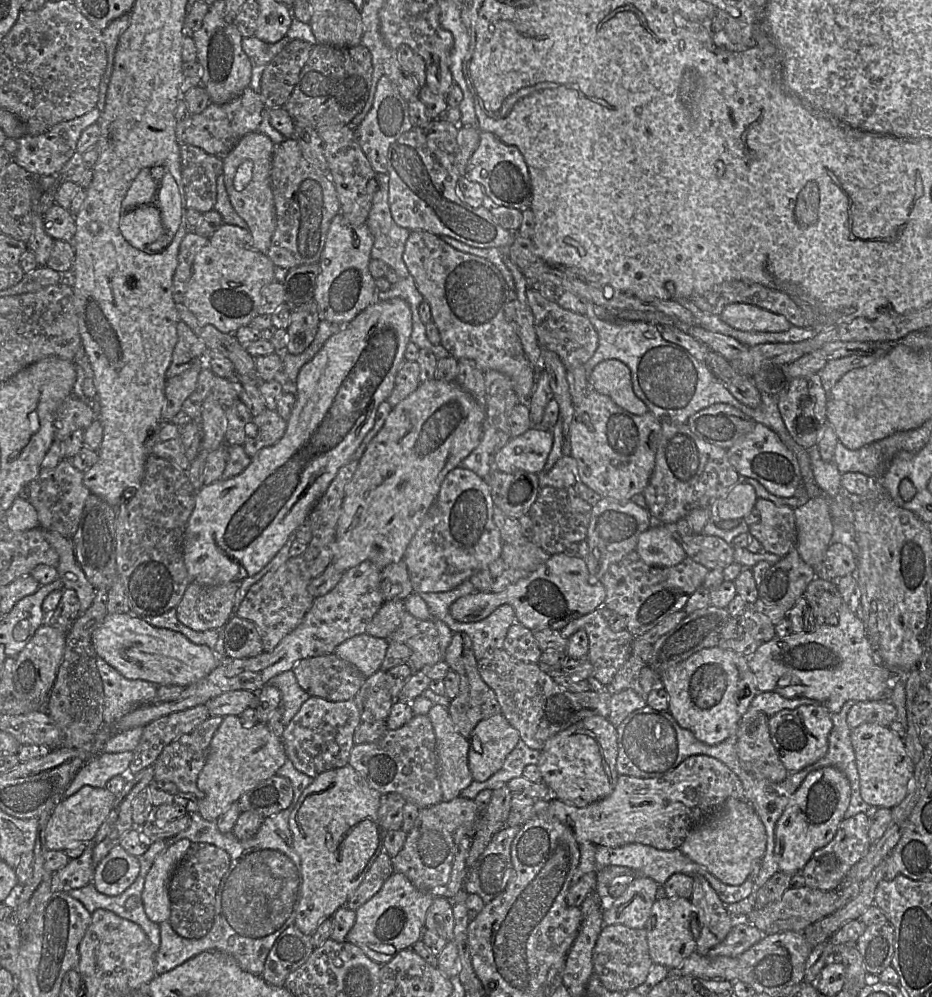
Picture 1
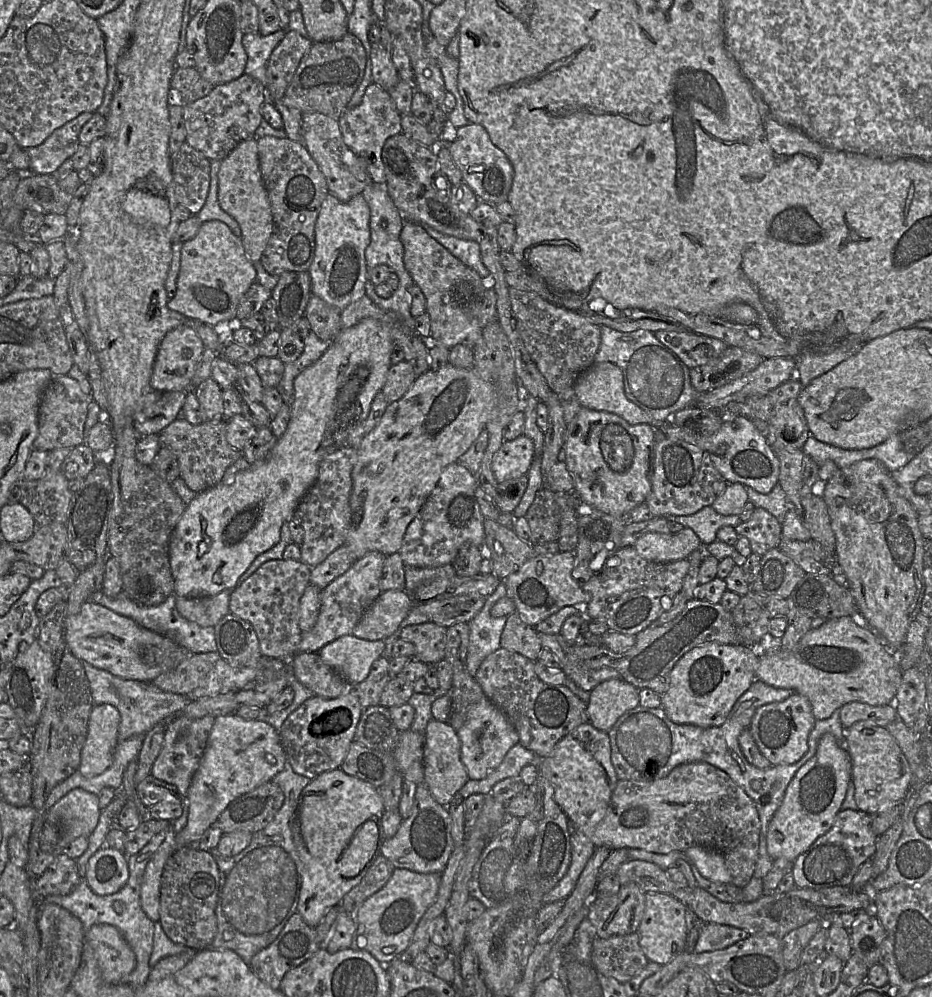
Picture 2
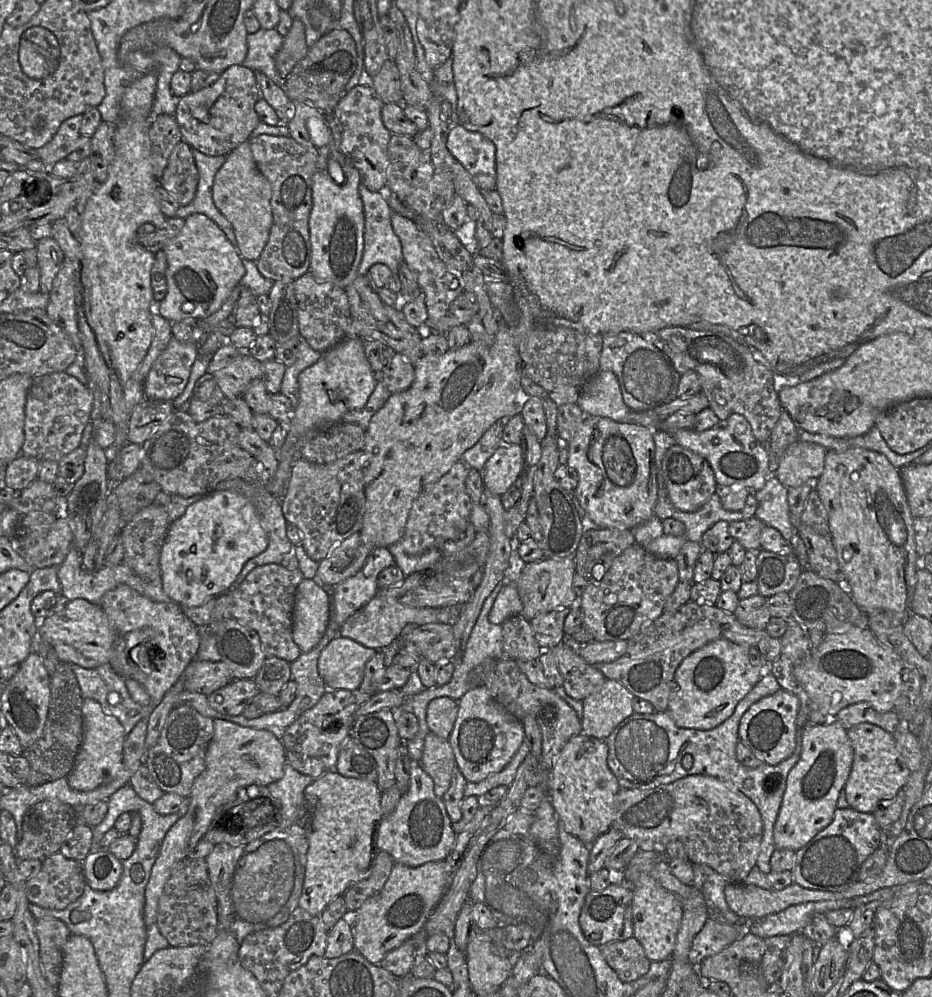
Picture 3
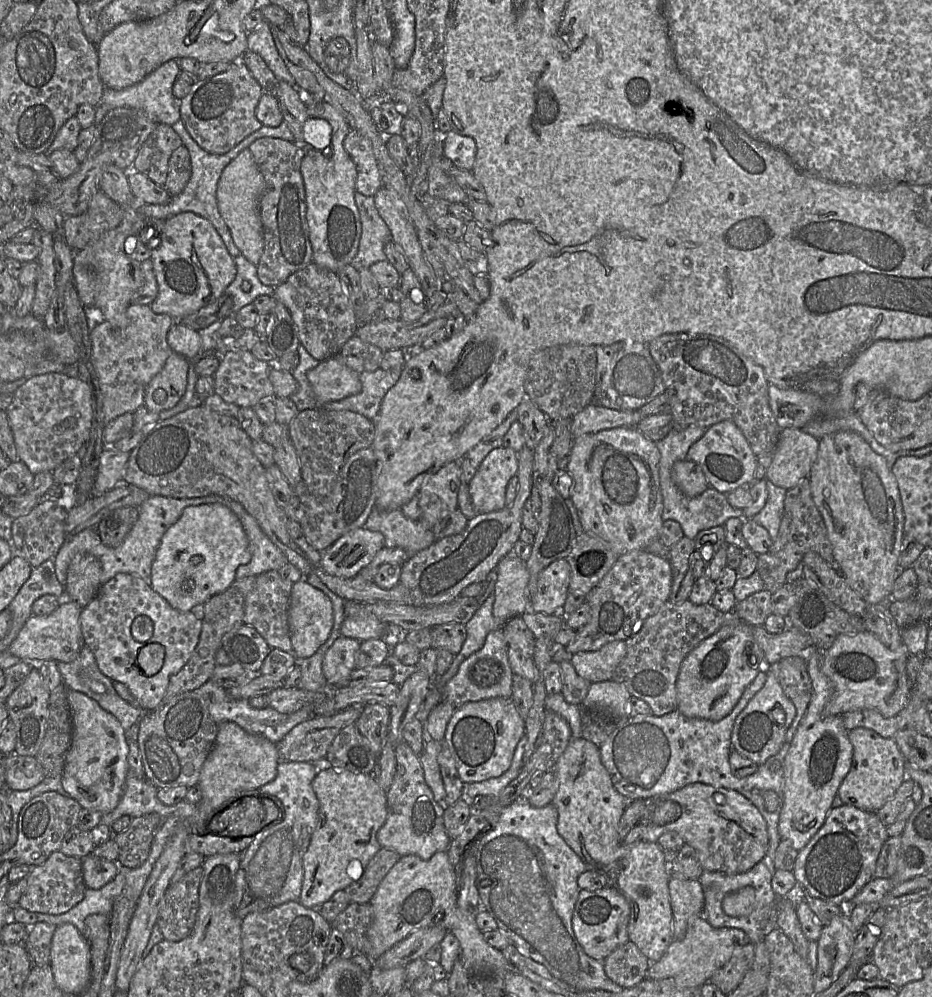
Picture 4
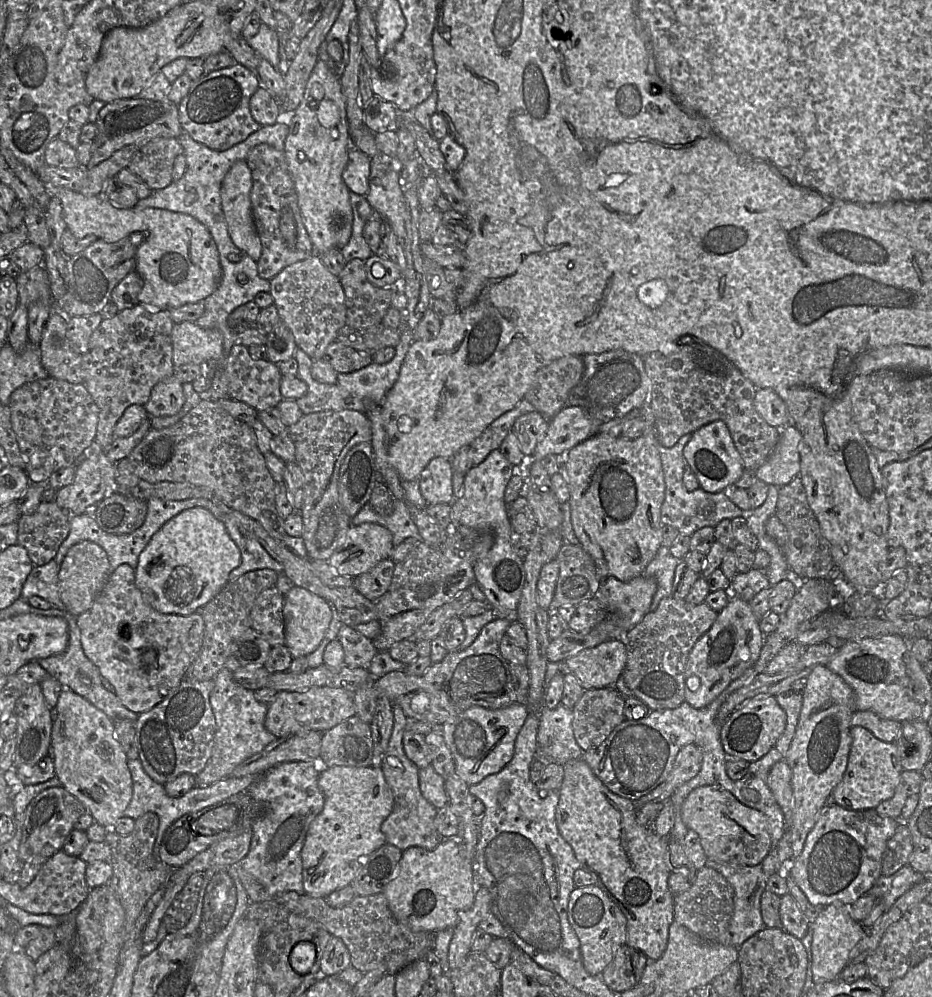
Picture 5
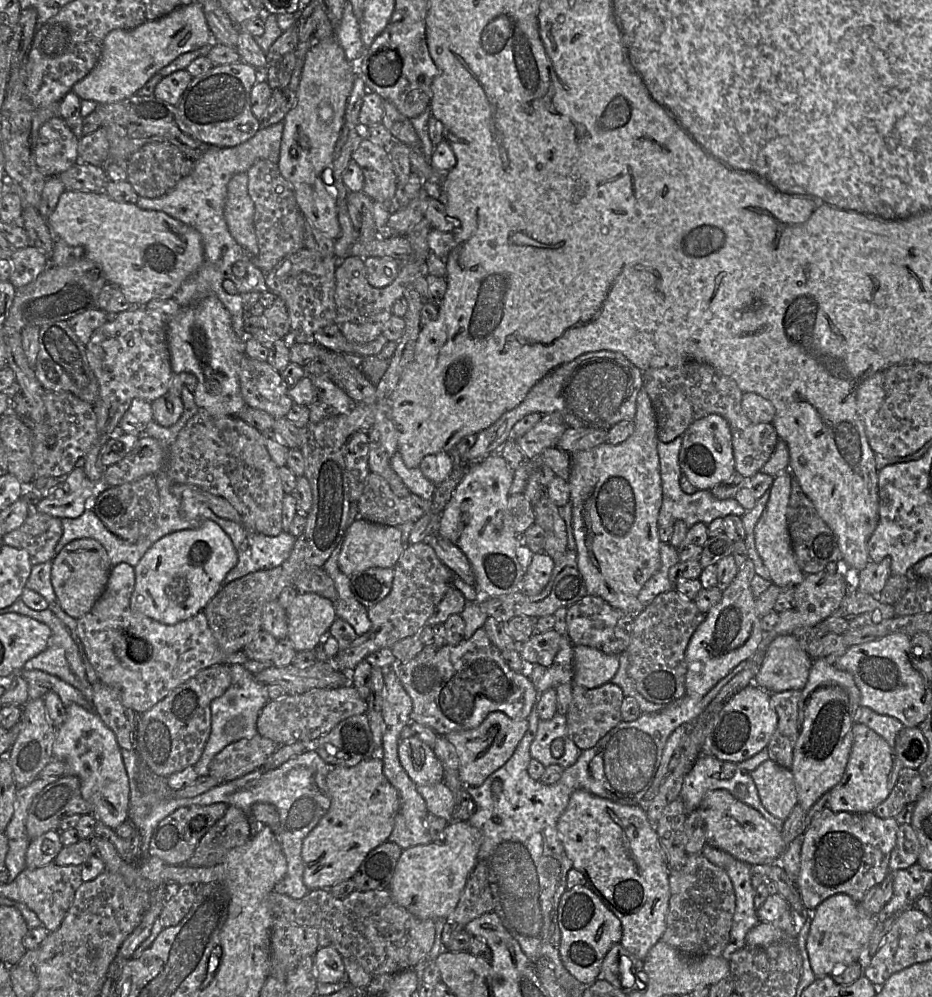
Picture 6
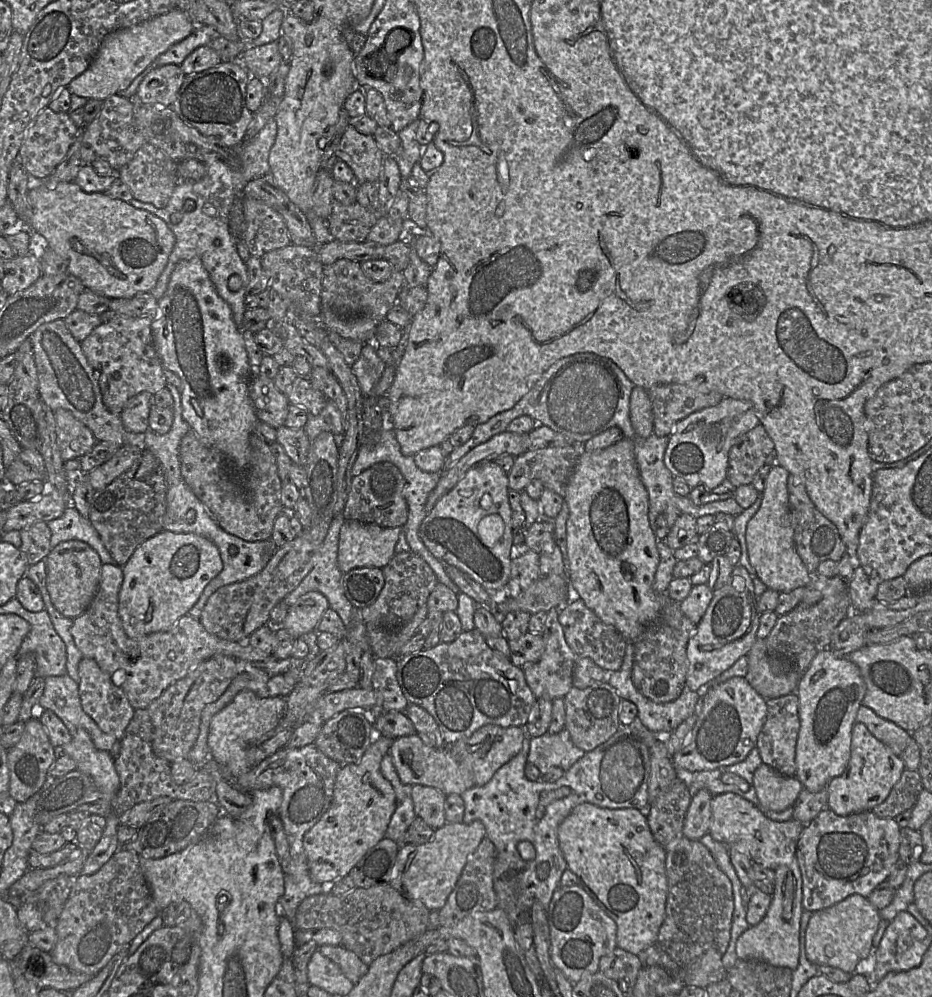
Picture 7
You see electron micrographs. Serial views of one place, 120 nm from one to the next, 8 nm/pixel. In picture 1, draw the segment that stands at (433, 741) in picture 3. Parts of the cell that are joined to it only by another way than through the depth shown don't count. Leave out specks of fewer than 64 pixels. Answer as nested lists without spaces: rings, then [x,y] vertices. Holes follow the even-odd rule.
[[[434,705],[428,712],[436,736],[438,777],[443,801],[460,797],[462,790],[473,781],[468,766],[469,740],[456,729],[449,711]]]

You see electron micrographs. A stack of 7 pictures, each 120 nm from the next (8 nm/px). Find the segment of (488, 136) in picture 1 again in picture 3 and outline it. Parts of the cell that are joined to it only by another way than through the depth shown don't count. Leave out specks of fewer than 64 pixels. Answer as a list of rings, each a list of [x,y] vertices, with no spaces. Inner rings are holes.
[[[458,124],[450,129],[446,146],[481,191],[496,190],[496,147],[491,140]]]

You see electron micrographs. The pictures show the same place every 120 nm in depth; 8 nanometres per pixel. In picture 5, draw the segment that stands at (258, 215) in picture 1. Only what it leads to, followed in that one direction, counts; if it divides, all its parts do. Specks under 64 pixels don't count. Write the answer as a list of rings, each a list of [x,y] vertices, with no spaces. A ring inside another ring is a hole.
[[[246,159],[236,161],[221,185],[221,203],[235,245],[256,262],[262,255],[251,203],[252,175]]]

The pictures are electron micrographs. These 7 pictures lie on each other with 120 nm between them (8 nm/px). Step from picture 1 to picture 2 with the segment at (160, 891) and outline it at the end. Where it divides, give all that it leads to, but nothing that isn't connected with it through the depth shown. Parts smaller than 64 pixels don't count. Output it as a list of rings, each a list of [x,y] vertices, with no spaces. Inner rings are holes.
[[[173,828],[169,830],[165,840],[149,861],[141,888],[141,907],[153,921],[160,919],[160,889],[162,874],[169,857],[177,850]]]

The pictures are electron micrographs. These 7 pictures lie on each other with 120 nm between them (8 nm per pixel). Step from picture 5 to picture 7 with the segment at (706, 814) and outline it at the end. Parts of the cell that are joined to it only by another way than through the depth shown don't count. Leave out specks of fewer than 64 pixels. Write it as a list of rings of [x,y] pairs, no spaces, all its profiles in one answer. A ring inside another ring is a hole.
[[[735,793],[714,795],[711,800],[711,824],[709,833],[716,840],[727,847],[735,848],[745,853],[753,862],[763,867],[776,870],[780,865],[790,864],[796,857],[797,843],[804,825],[795,819],[777,822],[766,817],[753,803]]]

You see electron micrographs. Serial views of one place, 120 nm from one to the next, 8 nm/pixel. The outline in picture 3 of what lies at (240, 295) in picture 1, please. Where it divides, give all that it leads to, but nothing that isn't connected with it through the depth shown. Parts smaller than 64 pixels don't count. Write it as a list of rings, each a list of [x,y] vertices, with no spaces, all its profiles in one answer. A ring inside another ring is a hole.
[[[194,213],[185,218],[182,230],[166,243],[163,251],[167,258],[167,294],[159,303],[154,303],[152,314],[160,314],[170,322],[208,318],[220,309],[246,272],[240,253],[227,239],[223,230],[204,214]]]

